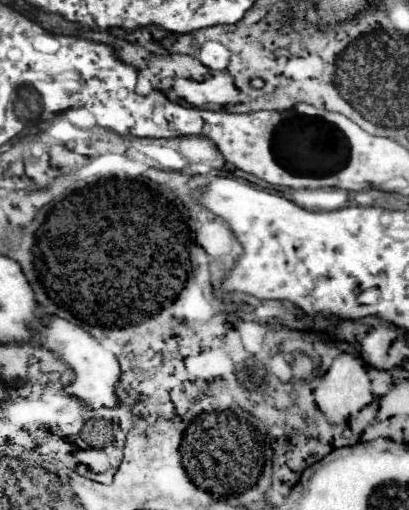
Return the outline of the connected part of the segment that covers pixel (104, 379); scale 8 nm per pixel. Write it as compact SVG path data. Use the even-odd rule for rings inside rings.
M52 318L50 324L36 332L36 336L42 340L44 348L54 350L56 354L60 354L60 358L74 370L74 380L66 386L66 392L74 394L76 398L84 400L90 408L100 408L100 406L116 406L118 398L114 394L114 388L118 384L118 376L120 376L120 366L116 356L104 346L100 344L96 338L90 338L90 334L86 334L86 330L62 320L62 318Z

